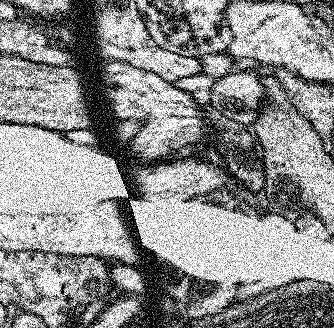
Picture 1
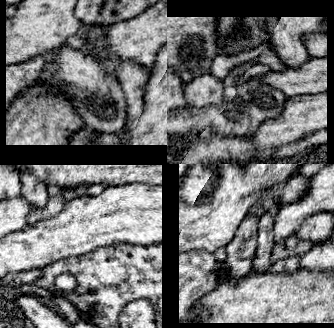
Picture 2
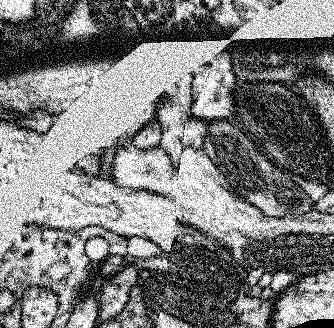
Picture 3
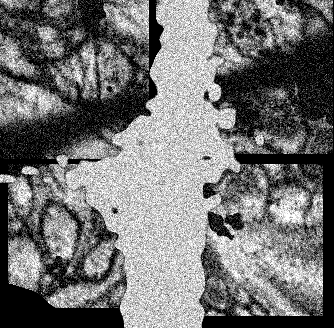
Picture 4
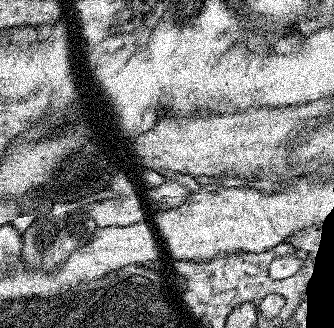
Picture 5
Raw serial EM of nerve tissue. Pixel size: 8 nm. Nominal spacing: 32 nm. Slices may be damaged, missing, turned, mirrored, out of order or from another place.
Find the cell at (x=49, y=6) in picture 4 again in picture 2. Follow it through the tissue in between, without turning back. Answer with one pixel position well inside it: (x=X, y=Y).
(x=294, y=187)

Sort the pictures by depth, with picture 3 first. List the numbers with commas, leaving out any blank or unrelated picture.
3, 5, 2, 1, 4

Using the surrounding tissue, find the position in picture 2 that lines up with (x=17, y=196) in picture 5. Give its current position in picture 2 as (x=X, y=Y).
(x=173, y=52)

